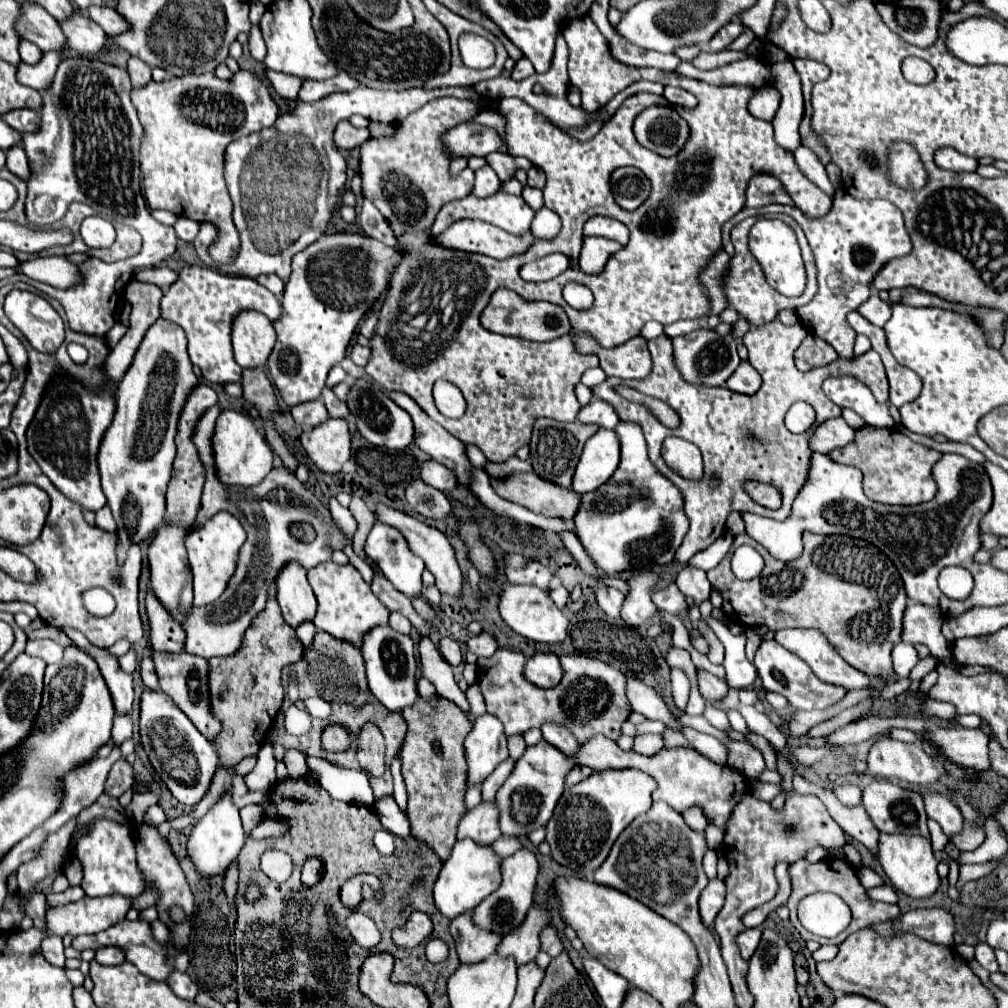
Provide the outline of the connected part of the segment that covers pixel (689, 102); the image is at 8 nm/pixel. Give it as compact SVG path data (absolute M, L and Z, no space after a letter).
M665 86L663 96L669 100L671 106L685 106L685 108L695 108L697 106L697 98L683 90L683 88L673 88L673 86Z

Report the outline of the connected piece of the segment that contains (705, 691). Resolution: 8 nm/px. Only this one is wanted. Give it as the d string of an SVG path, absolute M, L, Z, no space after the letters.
M697 670L697 680L699 680L699 692L703 694L703 698L707 700L707 702L711 702L711 700L719 700L719 698L723 698L725 694L727 694L727 684L721 680L721 678L717 678L717 676L713 676L711 672L707 672L707 670Z

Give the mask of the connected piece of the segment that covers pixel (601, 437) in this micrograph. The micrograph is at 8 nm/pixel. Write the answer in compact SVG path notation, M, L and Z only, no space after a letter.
M597 430L585 444L577 462L571 488L579 494L591 492L605 484L619 466L619 438L617 432Z

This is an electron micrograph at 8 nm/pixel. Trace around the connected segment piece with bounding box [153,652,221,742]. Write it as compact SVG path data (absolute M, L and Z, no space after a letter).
M157 652L153 654L153 662L157 668L161 690L167 696L171 696L171 700L175 700L177 708L189 716L189 720L195 724L195 728L199 728L199 732L203 732L203 736L207 736L207 740L215 742L221 732L221 724L219 720L215 720L215 716L211 716L211 702L209 702L209 692L207 692L209 662L205 658L191 656L187 652L179 652L179 654Z

